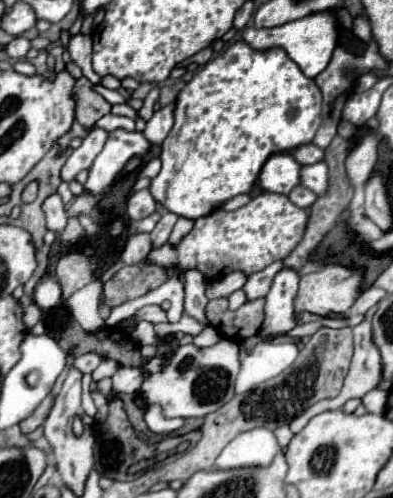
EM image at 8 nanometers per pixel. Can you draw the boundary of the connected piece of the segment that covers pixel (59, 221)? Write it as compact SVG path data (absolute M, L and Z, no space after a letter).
M51 194L49 198L45 198L43 212L45 212L45 218L47 218L47 228L59 234L67 224L67 210L65 210L61 196Z

